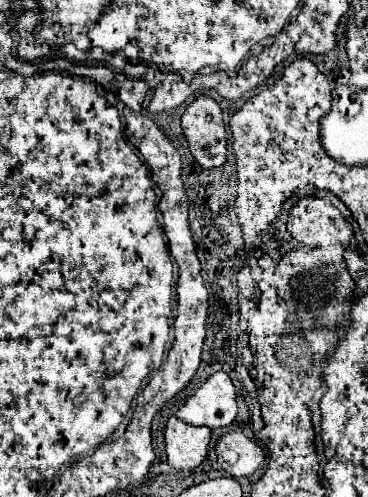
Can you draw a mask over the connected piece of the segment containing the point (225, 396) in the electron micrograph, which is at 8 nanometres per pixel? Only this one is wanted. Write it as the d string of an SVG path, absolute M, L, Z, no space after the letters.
M220 371L210 375L174 415L188 425L224 429L232 425L236 413L238 413L236 389L228 373Z

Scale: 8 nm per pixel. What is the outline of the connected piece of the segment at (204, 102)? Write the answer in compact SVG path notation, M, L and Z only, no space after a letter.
M198 97L182 115L182 133L190 153L204 169L220 167L226 161L226 129L222 109L212 97Z

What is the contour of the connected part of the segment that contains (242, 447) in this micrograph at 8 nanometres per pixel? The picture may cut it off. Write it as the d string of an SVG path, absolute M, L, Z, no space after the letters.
M230 431L216 441L216 457L232 477L252 475L264 463L264 451L240 431Z

